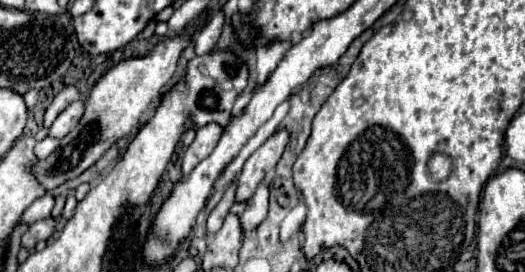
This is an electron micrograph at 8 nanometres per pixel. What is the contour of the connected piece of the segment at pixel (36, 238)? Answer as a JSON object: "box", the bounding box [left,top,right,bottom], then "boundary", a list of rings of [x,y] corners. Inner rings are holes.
{"box":[22,216,56,250],"boundary":[[[52,216],[34,222],[34,224],[28,228],[28,232],[22,236],[22,246],[28,248],[28,250],[32,250],[38,242],[48,240],[48,238],[52,236],[54,228],[56,228],[56,220],[54,220]]]}

